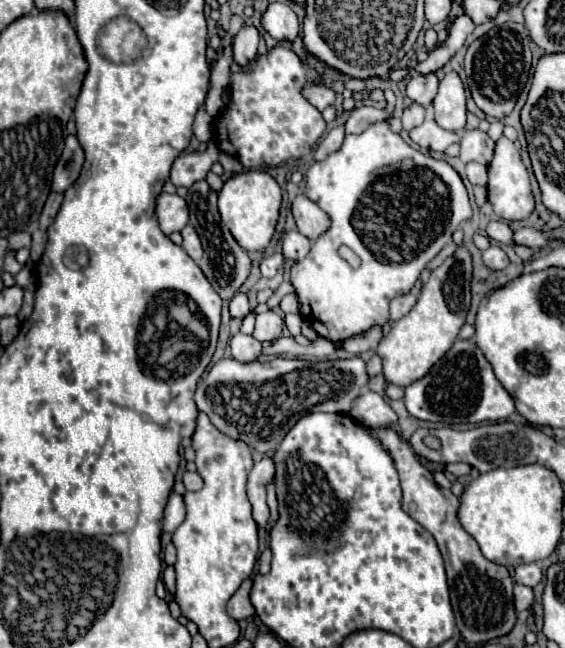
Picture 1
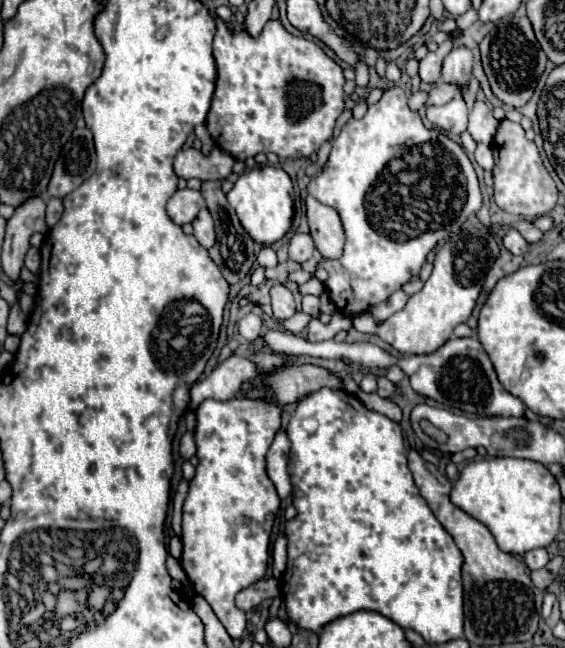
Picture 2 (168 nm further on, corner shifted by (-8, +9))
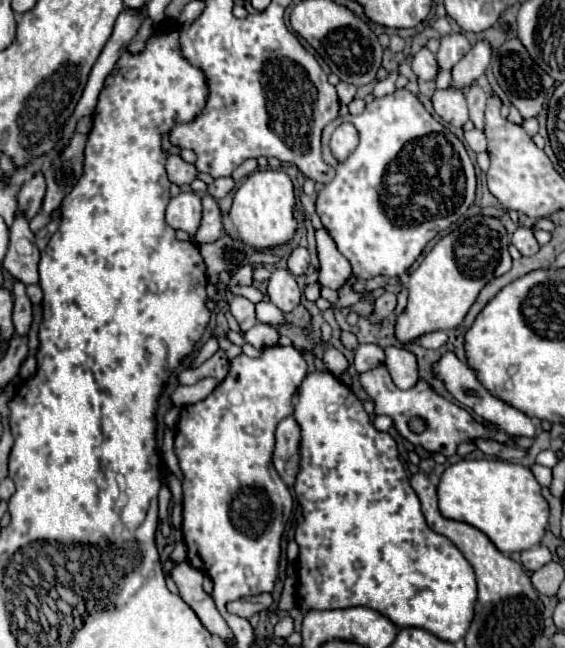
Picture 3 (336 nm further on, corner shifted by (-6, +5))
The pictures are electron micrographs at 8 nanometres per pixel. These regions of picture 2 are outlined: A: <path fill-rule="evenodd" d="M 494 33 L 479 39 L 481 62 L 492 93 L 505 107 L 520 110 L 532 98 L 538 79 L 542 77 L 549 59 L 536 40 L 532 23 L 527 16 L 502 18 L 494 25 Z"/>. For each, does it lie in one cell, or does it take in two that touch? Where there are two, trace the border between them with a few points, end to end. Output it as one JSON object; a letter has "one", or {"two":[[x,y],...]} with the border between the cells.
{"A":"one"}

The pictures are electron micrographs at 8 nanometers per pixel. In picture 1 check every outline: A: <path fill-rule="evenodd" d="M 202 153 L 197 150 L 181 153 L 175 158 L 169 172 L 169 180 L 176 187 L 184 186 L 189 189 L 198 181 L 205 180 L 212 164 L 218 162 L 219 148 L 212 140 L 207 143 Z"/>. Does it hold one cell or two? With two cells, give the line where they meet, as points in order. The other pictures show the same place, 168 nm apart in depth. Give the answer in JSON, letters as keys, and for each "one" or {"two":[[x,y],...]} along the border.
{"A":"one"}

